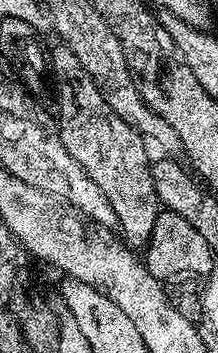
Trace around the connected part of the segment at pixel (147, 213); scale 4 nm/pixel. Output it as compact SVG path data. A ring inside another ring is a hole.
M57 45L53 53L51 51L47 59L47 71L49 75L53 74L53 91L57 94L57 132L61 134L67 153L71 153L71 157L75 157L79 165L83 165L87 177L91 177L91 181L95 181L95 185L103 189L103 197L107 197L115 213L117 227L123 236L125 246L130 249L144 249L149 243L151 229L155 229L157 215L163 209L155 193L151 158L149 159L149 151L145 148L146 140L132 125L123 121L123 117L116 115L111 105L107 105L103 93L99 93L95 81L87 77L87 69L79 65L79 57L75 57L75 53L71 53L69 47Z

